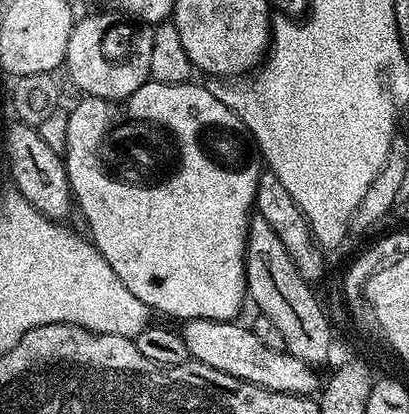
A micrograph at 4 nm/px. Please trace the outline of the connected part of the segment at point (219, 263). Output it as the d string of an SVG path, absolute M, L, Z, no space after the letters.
M147 79L146 83L140 86L140 90L133 92L124 104L124 108L127 108L125 111L129 115L154 116L154 120L162 120L166 124L170 124L170 128L174 128L174 132L178 132L179 138L182 139L184 167L182 173L171 184L166 184L166 188L157 188L154 192L137 192L135 188L122 188L122 184L110 184L110 180L106 180L98 173L98 168L93 168L85 159L82 159L86 154L86 135L88 134L88 106L85 102L78 102L78 105L71 110L70 117L66 120L66 152L64 151L66 173L70 179L70 191L76 201L77 211L78 208L82 211L82 216L86 219L87 226L90 227L90 232L88 231L89 239L97 248L98 253L106 259L108 266L112 266L112 270L116 270L120 282L124 282L124 286L128 286L128 290L132 294L136 294L136 298L140 298L140 302L147 304L155 313L163 312L166 316L175 316L178 322L195 320L196 318L234 320L237 317L237 312L242 308L242 300L244 304L248 296L246 291L246 227L250 225L258 179L254 177L253 170L242 172L242 176L230 176L230 172L218 172L218 168L214 168L214 164L210 164L210 160L206 160L206 156L202 156L202 152L198 152L198 143L194 141L194 136L198 136L198 128L202 128L204 122L221 118L226 125L232 126L238 115L232 110L228 110L228 106L224 106L224 102L220 102L220 98L216 98L210 92L209 87L203 86L201 88L200 85L194 83L165 84L164 82Z

